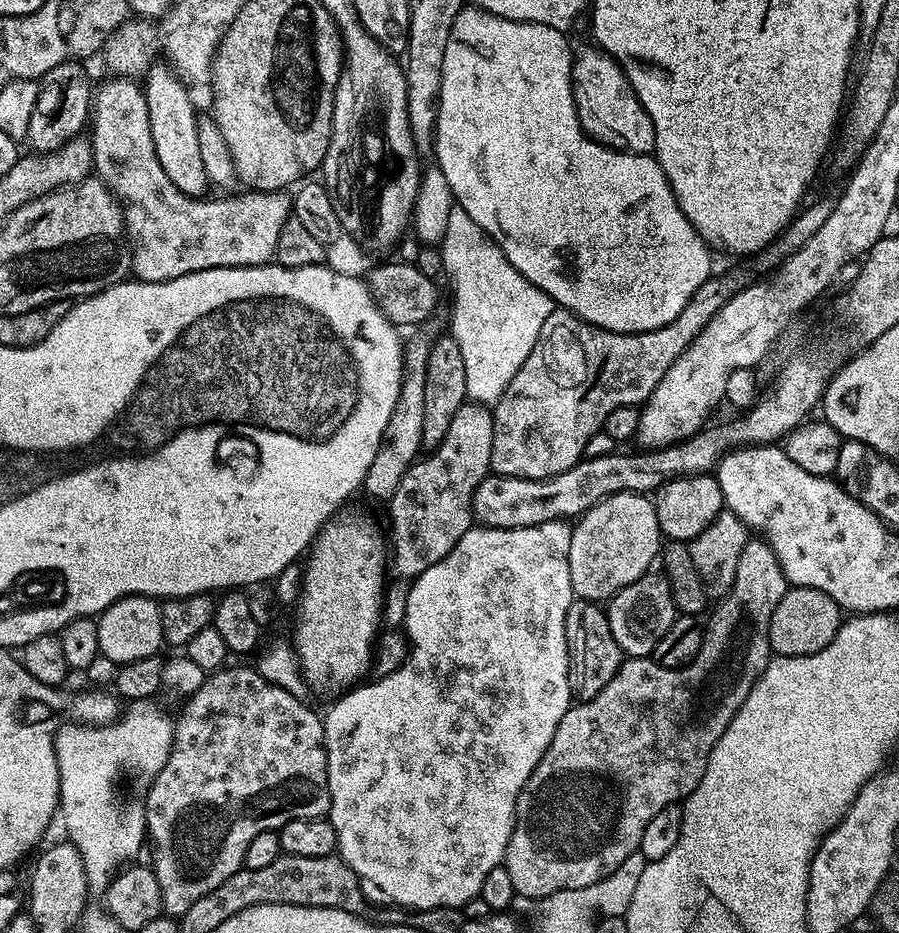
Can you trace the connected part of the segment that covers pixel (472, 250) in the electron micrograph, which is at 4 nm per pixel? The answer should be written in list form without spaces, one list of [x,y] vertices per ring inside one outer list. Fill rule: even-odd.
[[[459,206],[450,210],[445,236],[439,242],[445,277],[452,279],[452,328],[450,335],[462,350],[466,365],[468,400],[495,405],[502,398],[510,378],[522,370],[522,362],[538,342],[542,322],[554,311],[552,299],[534,286],[506,258],[504,251]]]

